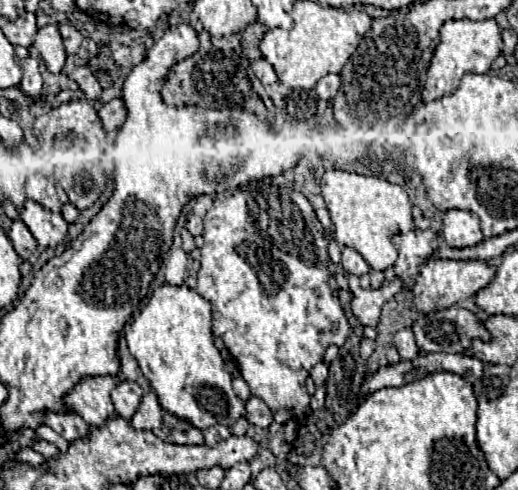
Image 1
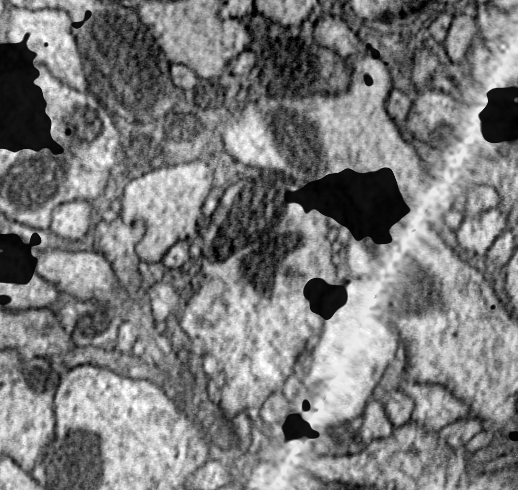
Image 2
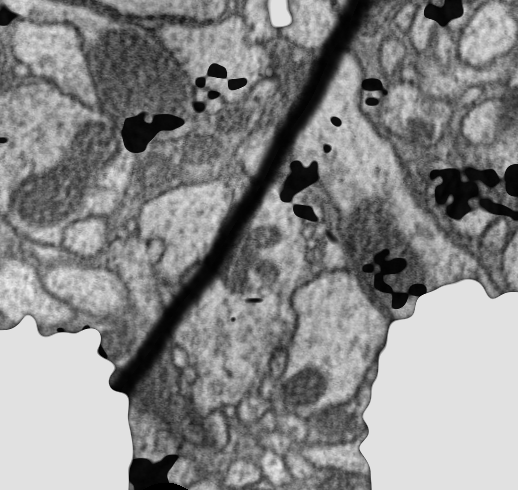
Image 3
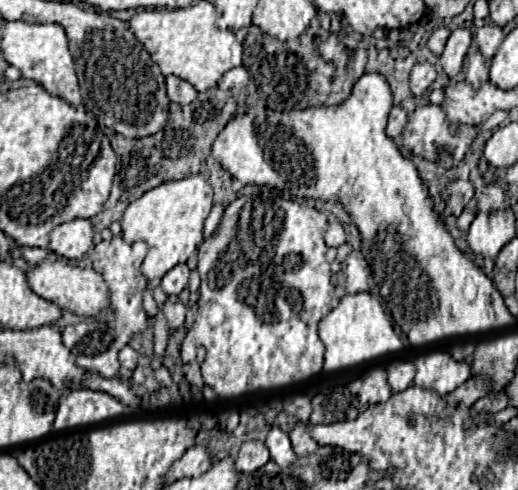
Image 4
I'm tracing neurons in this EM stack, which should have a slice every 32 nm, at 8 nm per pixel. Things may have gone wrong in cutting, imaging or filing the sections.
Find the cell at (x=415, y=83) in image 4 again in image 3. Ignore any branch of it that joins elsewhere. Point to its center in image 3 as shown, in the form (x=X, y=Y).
(x=391, y=52)

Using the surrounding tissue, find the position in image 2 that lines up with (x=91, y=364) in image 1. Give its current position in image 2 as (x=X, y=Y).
(x=432, y=373)

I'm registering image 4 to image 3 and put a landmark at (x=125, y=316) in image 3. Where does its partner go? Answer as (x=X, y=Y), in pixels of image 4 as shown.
(x=107, y=317)

